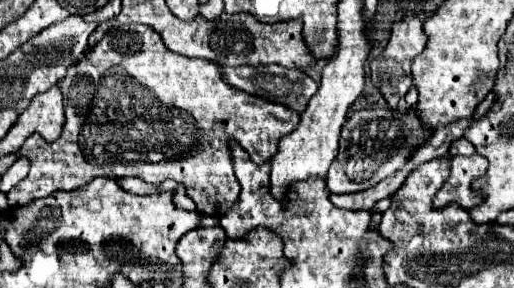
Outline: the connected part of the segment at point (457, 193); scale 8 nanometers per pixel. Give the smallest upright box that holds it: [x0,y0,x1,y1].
[433,154,489,210]

